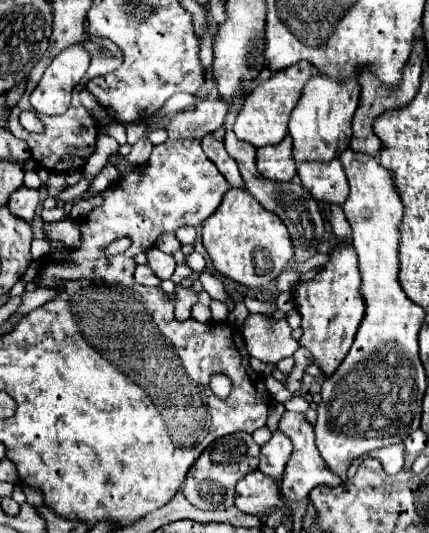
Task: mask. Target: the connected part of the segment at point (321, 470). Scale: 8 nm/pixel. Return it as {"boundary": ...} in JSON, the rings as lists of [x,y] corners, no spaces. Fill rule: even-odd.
{"boundary":[[[286,411],[278,423],[278,429],[284,431],[292,443],[294,443],[294,451],[292,451],[292,457],[286,465],[286,471],[284,471],[284,479],[282,479],[282,495],[290,501],[298,501],[298,499],[306,499],[310,489],[316,487],[316,485],[330,485],[330,487],[336,487],[342,483],[340,477],[336,477],[334,473],[330,473],[330,469],[326,467],[326,463],[322,461],[316,445],[314,445],[314,427],[312,423],[302,415],[302,413],[294,413],[294,411]]]}

